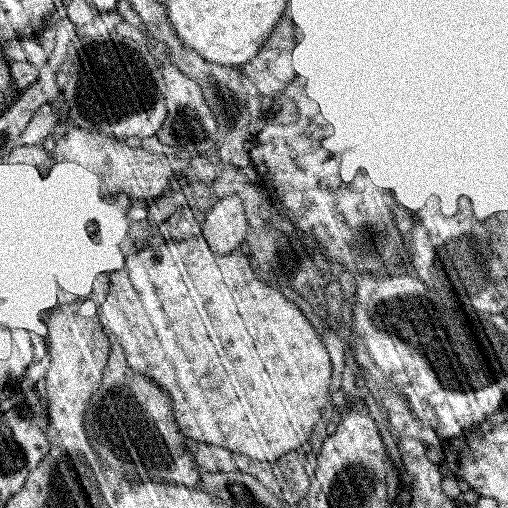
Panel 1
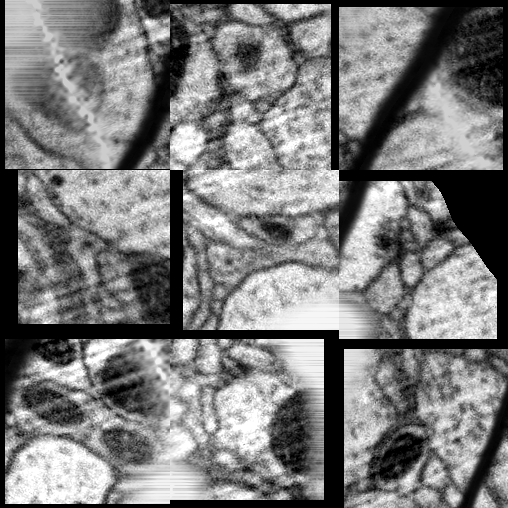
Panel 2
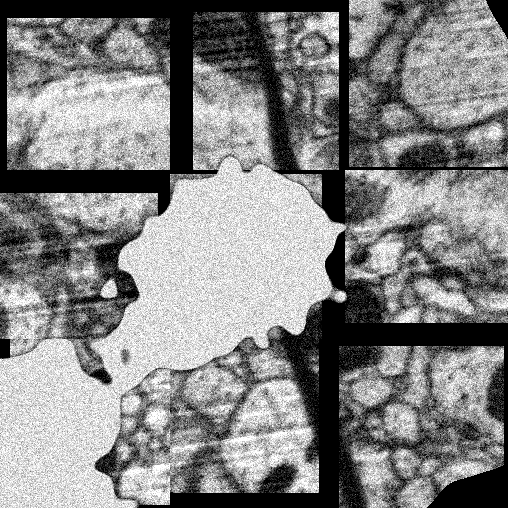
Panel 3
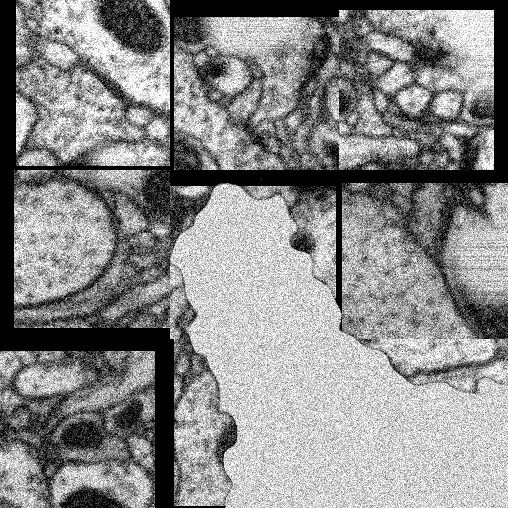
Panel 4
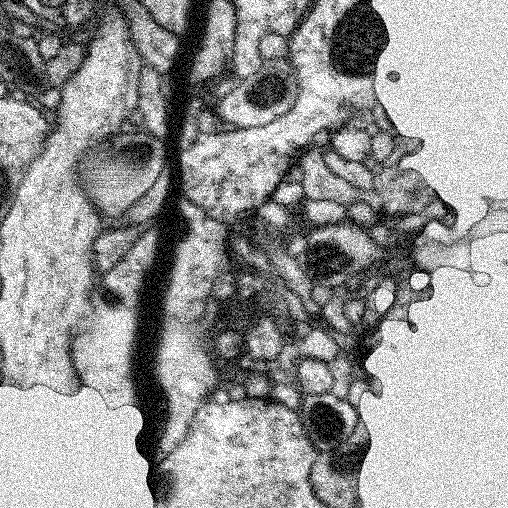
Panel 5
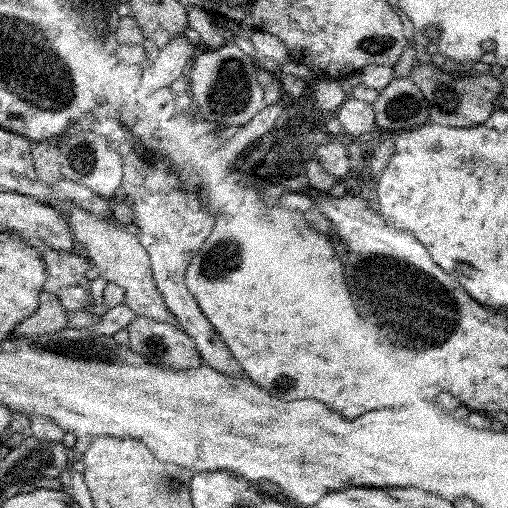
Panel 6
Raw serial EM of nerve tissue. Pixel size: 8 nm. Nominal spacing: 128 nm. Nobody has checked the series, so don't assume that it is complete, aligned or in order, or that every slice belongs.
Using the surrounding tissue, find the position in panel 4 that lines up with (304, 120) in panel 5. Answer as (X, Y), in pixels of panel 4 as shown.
(210, 116)

